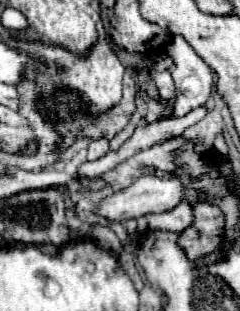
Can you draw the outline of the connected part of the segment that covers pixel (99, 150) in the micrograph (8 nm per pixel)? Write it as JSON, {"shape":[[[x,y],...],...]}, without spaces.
{"shape":[[[97,138],[91,140],[89,144],[89,160],[97,160],[109,152],[109,140],[107,138]]]}

